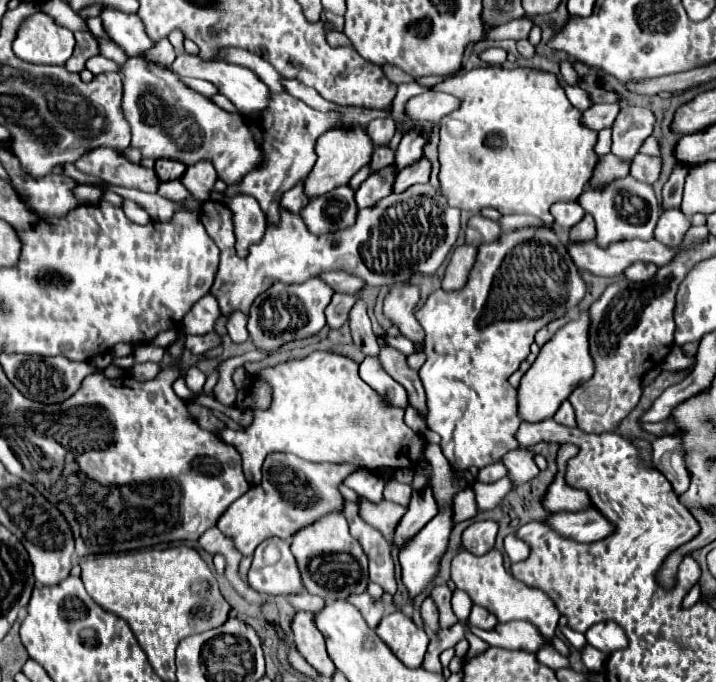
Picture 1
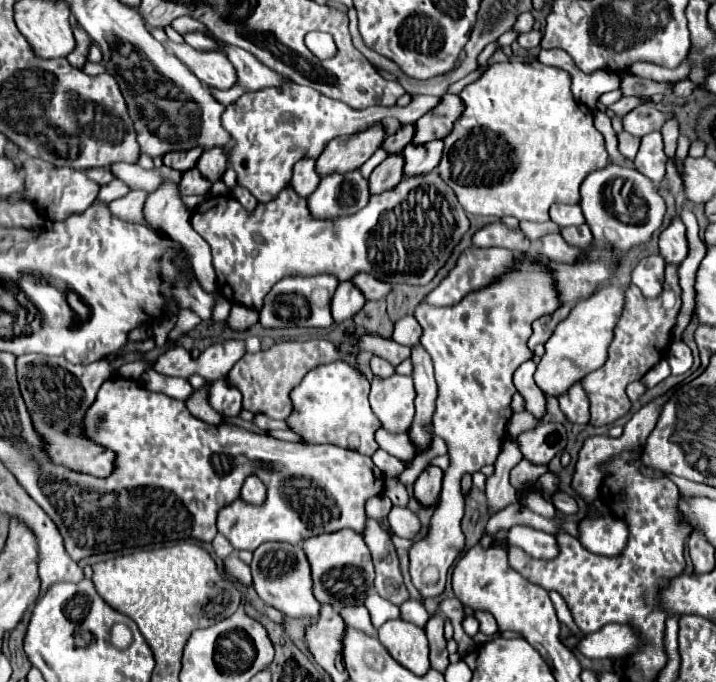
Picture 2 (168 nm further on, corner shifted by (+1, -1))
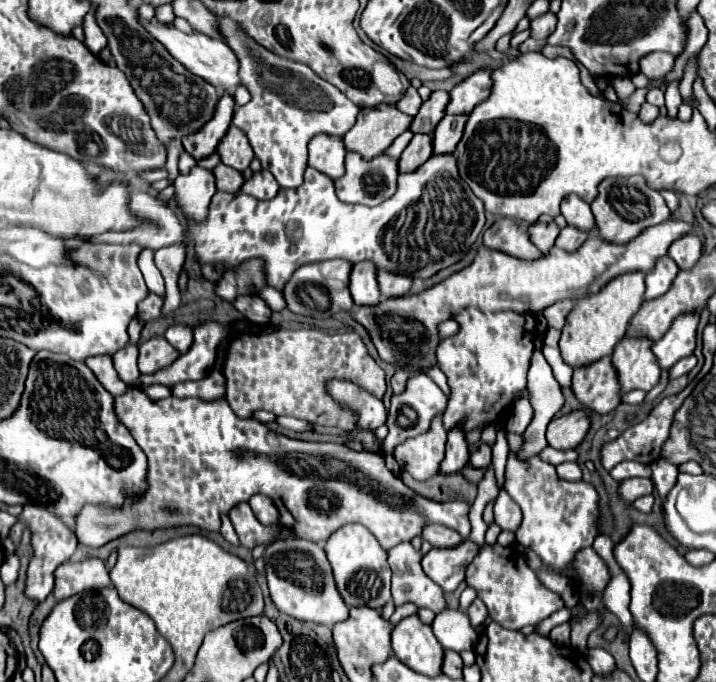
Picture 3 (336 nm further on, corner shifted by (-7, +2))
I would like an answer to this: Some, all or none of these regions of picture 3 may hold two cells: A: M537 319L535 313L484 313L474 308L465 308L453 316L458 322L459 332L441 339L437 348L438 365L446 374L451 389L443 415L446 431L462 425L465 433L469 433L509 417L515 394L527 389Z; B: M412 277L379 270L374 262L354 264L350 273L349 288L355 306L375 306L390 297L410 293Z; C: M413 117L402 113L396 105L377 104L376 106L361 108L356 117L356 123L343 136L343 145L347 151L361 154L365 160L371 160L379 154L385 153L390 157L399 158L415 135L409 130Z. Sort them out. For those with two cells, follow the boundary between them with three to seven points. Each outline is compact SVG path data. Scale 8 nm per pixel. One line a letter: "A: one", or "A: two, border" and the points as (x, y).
A: one
B: two, border (379, 270), (376, 273), (376, 281), (381, 299)
C: two, border (408, 130), (406, 129), (385, 152)

